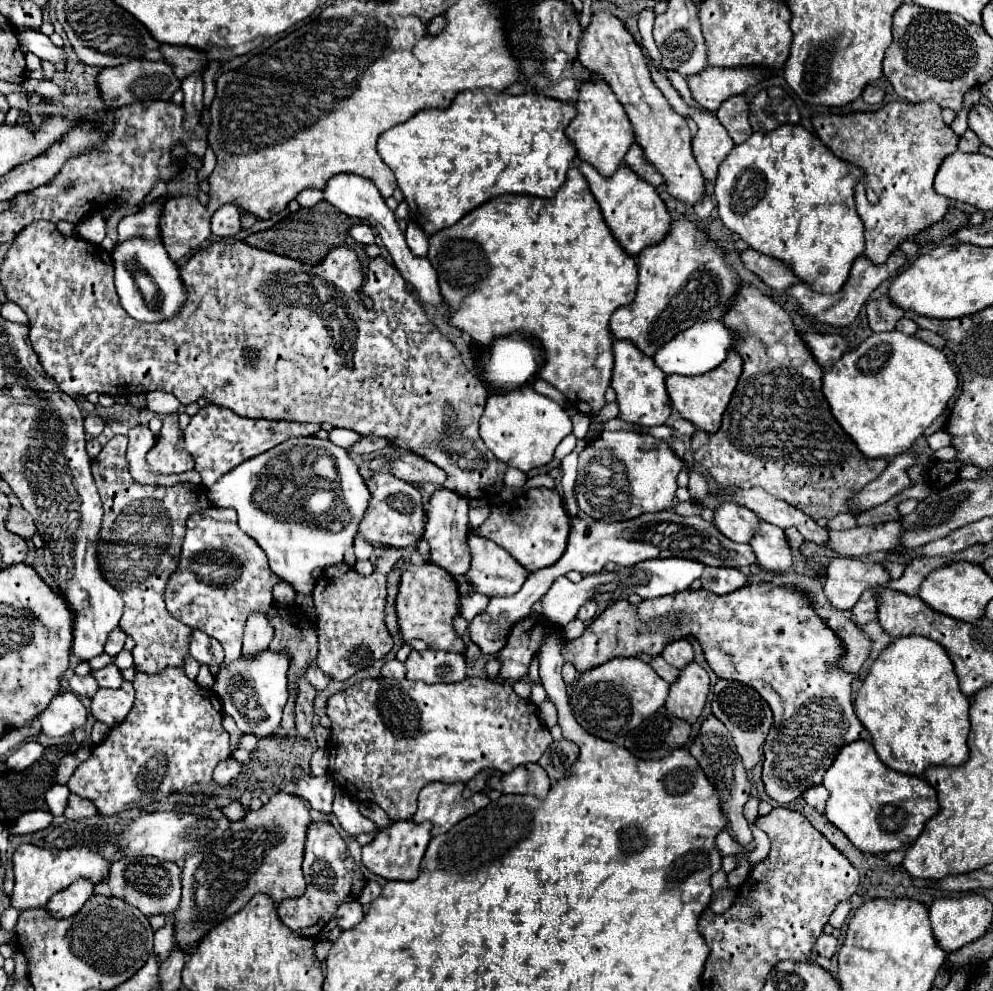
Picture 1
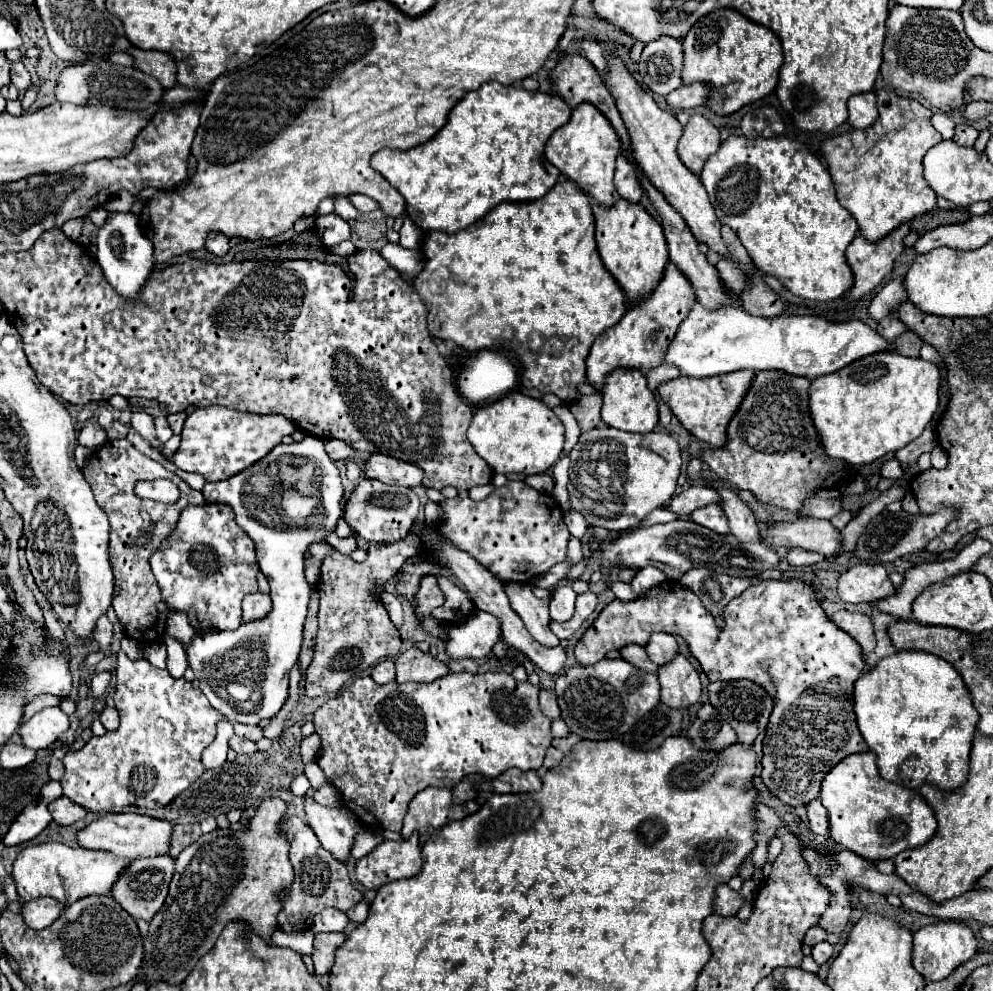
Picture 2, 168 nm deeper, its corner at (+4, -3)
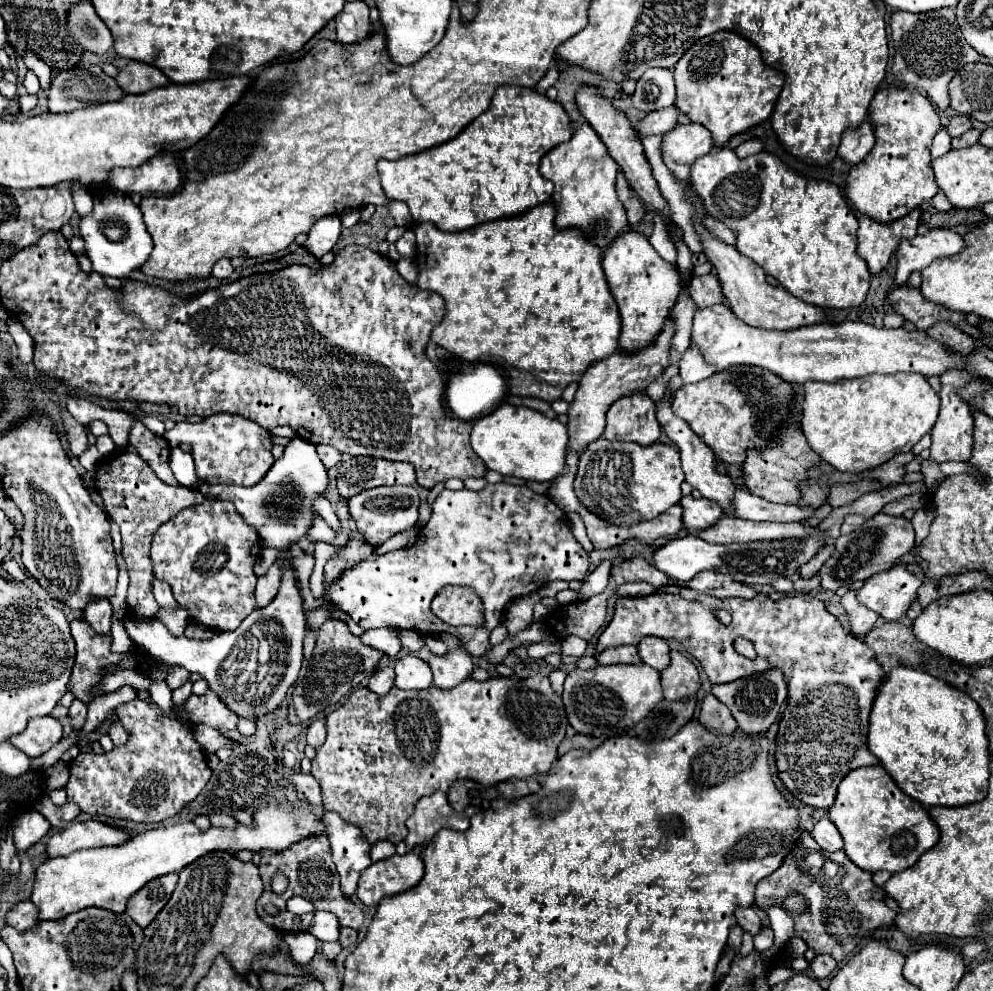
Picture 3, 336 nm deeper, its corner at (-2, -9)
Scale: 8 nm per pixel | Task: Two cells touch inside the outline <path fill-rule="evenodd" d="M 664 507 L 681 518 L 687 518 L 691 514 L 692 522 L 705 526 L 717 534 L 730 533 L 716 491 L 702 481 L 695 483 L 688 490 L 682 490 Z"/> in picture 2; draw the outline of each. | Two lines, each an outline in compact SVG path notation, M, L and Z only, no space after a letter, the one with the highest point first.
M700 481L688 488L688 490L682 490L680 494L673 497L664 507L681 518L687 518L696 508L718 502L718 495L714 488Z
M719 502L696 508L691 512L690 517L692 522L705 526L705 528L717 532L717 534L730 533L728 521L726 521L725 513L722 513Z

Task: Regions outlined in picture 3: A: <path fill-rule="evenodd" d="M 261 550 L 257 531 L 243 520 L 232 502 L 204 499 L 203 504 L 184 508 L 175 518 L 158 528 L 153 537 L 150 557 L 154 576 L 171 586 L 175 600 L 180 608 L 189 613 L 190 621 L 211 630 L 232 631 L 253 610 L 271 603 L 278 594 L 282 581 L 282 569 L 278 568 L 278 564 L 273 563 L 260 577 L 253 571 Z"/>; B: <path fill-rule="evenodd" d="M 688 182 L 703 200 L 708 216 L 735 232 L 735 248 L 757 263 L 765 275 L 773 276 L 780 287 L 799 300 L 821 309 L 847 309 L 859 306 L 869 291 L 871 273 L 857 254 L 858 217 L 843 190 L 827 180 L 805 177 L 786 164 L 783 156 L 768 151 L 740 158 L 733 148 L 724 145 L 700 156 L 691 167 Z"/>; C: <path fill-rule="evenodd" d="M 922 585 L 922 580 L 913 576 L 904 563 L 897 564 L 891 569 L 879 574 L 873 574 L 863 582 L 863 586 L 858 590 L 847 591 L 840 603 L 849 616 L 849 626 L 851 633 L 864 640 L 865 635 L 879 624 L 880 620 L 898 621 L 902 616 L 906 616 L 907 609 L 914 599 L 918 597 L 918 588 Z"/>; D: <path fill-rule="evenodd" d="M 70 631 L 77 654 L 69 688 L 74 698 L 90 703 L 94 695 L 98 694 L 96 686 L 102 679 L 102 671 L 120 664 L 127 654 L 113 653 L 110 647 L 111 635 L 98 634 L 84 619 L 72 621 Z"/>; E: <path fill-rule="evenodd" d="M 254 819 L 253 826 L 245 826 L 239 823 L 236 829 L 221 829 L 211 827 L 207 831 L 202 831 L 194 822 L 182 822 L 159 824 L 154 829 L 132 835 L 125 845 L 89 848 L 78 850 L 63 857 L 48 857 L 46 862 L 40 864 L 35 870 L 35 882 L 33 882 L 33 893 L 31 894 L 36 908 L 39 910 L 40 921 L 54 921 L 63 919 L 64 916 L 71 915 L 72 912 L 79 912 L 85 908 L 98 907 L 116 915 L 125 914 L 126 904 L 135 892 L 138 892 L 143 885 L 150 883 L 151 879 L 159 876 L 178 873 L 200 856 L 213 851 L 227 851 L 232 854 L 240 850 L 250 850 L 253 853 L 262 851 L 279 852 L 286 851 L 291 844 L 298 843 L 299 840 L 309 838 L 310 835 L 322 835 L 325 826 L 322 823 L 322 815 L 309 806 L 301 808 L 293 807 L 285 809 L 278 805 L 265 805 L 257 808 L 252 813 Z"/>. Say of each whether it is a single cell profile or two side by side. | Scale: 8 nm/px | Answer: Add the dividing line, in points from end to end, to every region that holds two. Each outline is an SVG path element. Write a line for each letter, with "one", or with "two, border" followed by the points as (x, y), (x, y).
A: two, border (258, 577), (253, 590), (256, 608)
B: one
C: two, border (856, 591), (856, 599), (862, 605), (872, 609), (880, 619)
D: one
E: one

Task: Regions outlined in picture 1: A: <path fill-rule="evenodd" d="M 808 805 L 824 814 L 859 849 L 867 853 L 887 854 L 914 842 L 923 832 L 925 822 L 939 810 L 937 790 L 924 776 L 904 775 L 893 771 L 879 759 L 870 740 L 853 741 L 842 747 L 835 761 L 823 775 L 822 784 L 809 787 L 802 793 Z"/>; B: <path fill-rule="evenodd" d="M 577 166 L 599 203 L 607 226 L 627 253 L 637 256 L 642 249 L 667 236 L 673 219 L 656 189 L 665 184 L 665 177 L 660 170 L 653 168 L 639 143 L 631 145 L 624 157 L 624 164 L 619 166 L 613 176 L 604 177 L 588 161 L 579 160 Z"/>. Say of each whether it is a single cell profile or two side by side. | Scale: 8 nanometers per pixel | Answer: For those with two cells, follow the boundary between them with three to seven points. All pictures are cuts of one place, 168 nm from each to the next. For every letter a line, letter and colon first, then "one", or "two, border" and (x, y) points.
A: two, border (821, 784), (828, 792), (824, 813)
B: two, border (624, 164), (626, 163), (656, 187)

